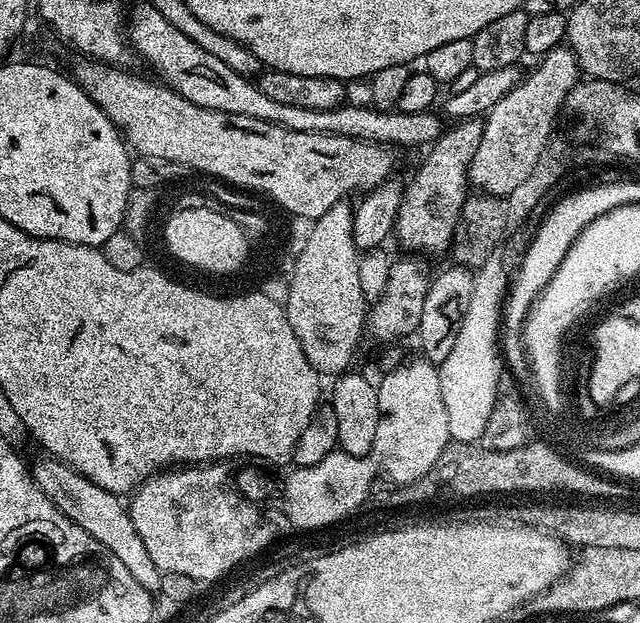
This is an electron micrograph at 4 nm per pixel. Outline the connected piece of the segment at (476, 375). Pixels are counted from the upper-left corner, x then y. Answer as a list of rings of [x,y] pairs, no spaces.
[[[498,280],[477,281],[474,301],[468,314],[464,314],[452,354],[448,354],[444,370],[438,374],[440,390],[446,396],[450,434],[460,443],[481,441],[498,397],[497,388],[504,379],[504,361],[496,354],[496,325],[501,321],[507,295],[504,284]]]

